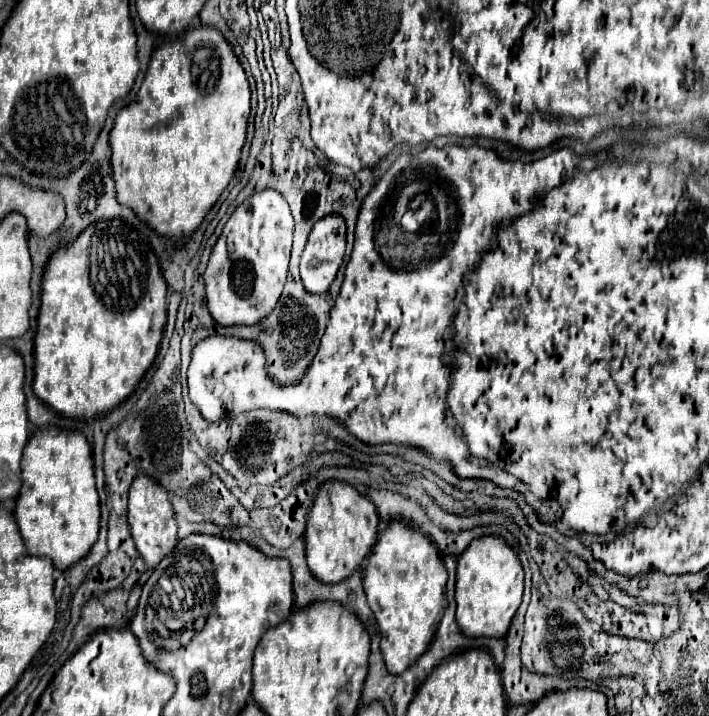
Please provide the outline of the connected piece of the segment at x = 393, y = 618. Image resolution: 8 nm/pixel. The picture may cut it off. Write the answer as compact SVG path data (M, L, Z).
M392 518L392 524L378 534L364 568L364 594L380 628L380 650L390 674L402 674L432 642L444 614L446 580L446 566L432 540L416 528L400 524L400 518Z

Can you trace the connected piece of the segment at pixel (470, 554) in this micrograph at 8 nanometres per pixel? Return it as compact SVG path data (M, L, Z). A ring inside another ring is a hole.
M482 536L480 540L472 540L472 544L464 550L464 556L458 556L456 568L456 622L466 636L490 636L490 638L504 638L510 626L510 620L520 606L524 588L524 570L520 564L518 554L514 548L496 536Z

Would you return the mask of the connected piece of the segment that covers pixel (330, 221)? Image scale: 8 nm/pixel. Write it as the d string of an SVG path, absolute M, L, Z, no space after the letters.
M328 214L324 218L320 218L312 232L310 238L306 242L306 248L302 252L302 260L300 260L300 276L302 276L302 284L308 292L312 294L324 294L332 280L336 278L336 272L342 264L346 249L346 224L344 218L340 214Z

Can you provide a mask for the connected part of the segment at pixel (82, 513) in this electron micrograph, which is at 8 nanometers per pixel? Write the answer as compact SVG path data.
M44 426L28 440L22 456L22 490L16 498L14 516L20 534L24 538L24 544L28 548L28 554L50 558L54 562L54 568L58 570L70 568L90 552L92 544L98 538L100 506L98 506L98 492L94 486L94 464L90 444L80 430L62 430Z

